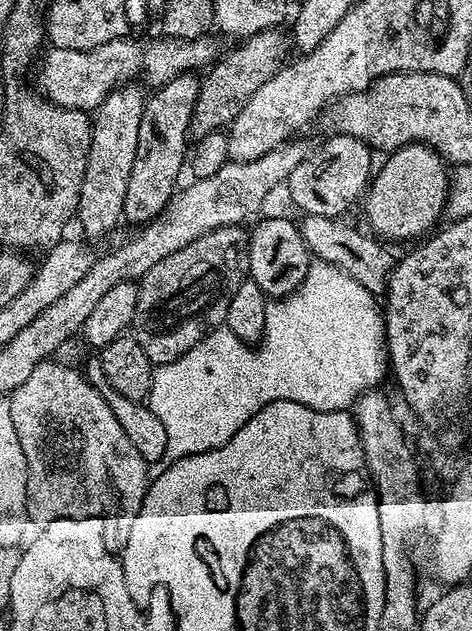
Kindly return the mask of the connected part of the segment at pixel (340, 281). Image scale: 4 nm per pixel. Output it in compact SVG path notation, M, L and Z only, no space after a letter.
M325 260L309 263L308 273L295 292L276 298L266 310L264 334L253 346L238 338L226 326L211 332L182 358L159 365L152 373L152 388L148 391L147 405L158 414L166 430L166 457L181 460L194 454L220 448L258 410L270 402L289 400L323 412L343 412L351 409L364 392L381 387L390 372L388 346L384 335L384 314L377 297L354 276Z

